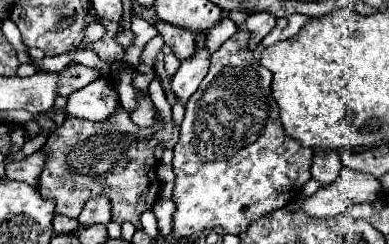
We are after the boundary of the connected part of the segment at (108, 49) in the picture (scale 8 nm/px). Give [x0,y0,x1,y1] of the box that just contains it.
[89,21,125,63]

